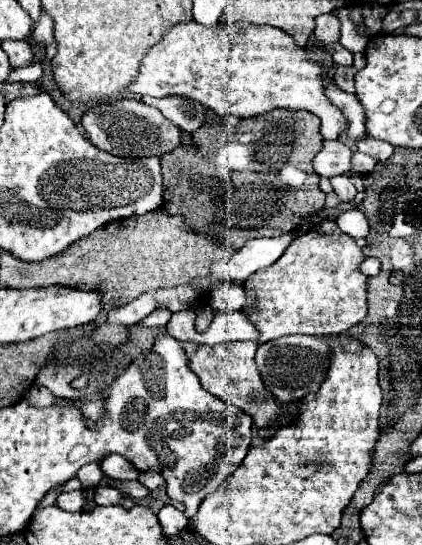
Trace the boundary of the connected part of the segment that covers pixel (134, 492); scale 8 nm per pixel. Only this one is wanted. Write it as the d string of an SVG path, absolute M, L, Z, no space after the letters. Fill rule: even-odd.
M103 477L103 481L109 483L109 487L119 489L121 493L133 499L145 499L149 495L149 489L145 489L139 481L119 481L119 479L107 479L107 477Z

